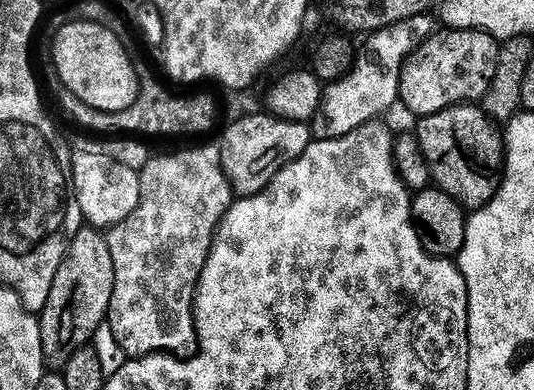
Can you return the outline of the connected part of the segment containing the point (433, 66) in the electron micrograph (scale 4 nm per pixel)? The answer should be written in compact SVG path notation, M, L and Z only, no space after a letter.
M446 29L444 33L434 33L402 68L399 102L417 118L426 118L452 106L476 103L494 85L497 57L501 54L498 39L482 30Z

